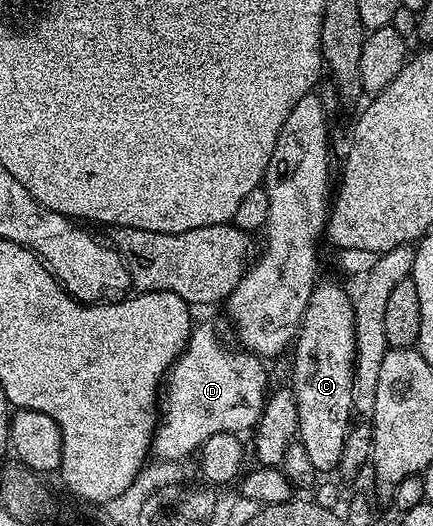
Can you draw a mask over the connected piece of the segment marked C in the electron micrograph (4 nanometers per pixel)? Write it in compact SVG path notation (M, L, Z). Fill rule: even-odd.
M319 283L315 287L302 315L293 350L294 365L290 368L288 384L298 403L296 440L304 446L315 473L330 472L342 460L346 426L354 407L356 322L350 296L341 283Z

